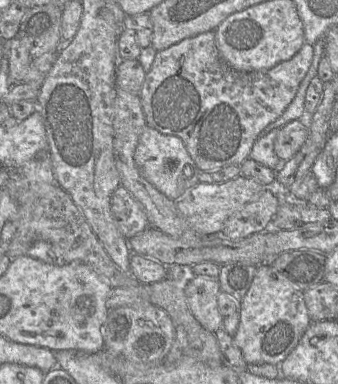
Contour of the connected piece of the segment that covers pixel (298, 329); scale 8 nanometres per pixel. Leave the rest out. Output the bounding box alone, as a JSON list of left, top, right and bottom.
[233,262,312,365]

